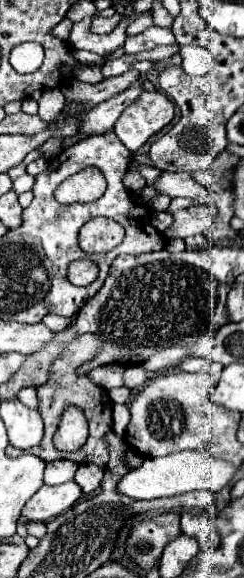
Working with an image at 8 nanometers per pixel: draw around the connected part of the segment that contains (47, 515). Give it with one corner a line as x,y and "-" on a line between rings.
67,481
61,485
43,485
23,507
23,517
29,521
51,521
53,517
61,515
63,511
67,511
69,507
73,507
77,503
77,499
81,497
81,489
79,485
75,485
75,481

